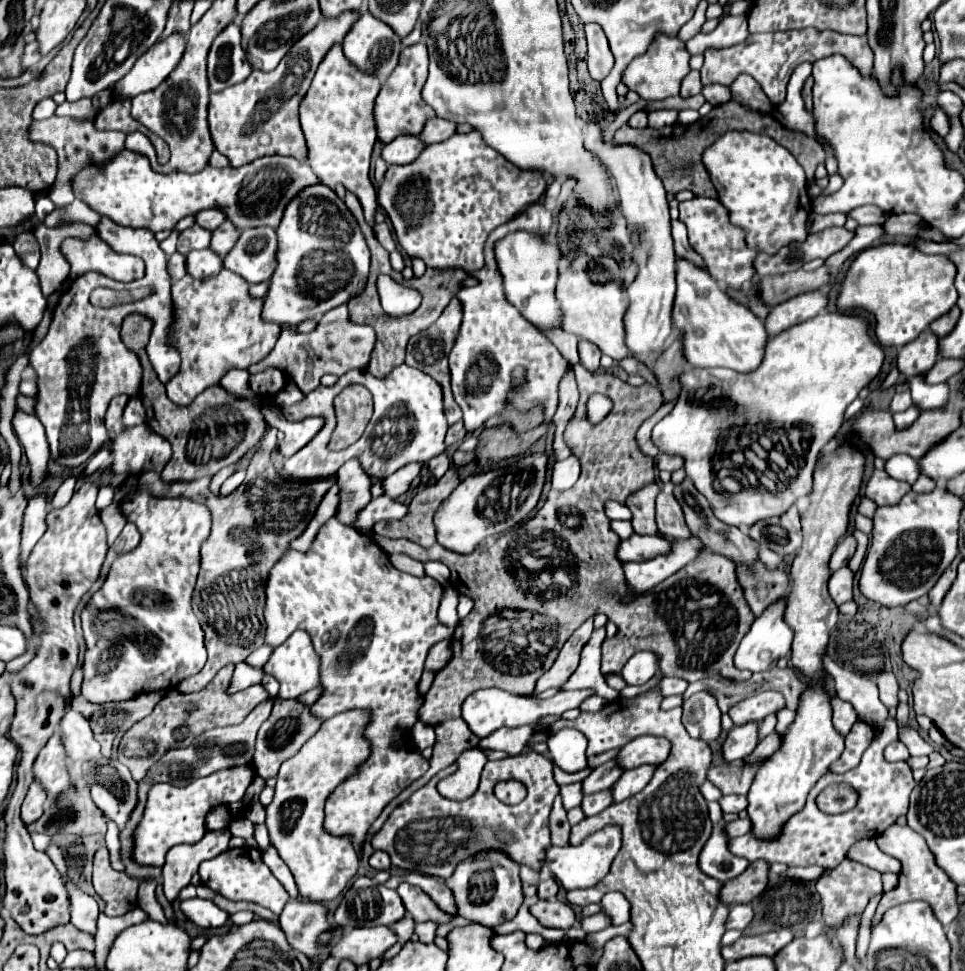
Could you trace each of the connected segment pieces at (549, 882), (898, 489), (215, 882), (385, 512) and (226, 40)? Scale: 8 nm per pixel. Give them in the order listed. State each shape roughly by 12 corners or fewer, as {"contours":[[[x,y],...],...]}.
{"contours":[[[554,877],[538,883],[538,897],[550,899],[558,893],[558,883]],[[874,469],[866,497],[878,505],[898,503],[912,487]],[[256,847],[202,861],[202,885],[280,915],[288,893]],[[380,495],[362,511],[362,531],[402,519],[406,505]],[[230,23],[208,53],[210,91],[224,91],[252,73]]]}

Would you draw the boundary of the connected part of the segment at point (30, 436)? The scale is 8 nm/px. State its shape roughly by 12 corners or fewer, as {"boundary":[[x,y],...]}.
{"boundary":[[16,407],[12,427],[30,461],[32,485],[46,479],[44,425]]}

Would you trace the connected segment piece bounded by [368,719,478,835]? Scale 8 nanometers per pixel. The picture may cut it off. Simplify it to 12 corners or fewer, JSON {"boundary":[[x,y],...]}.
{"boundary":[[462,719],[434,727],[436,743],[430,769],[383,809],[368,835],[382,828],[392,810],[452,765],[478,737]]}

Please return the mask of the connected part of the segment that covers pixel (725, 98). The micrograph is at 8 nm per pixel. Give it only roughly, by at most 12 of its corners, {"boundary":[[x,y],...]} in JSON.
{"boundary":[[718,83],[704,85],[702,95],[712,105],[730,101],[730,89]]}

